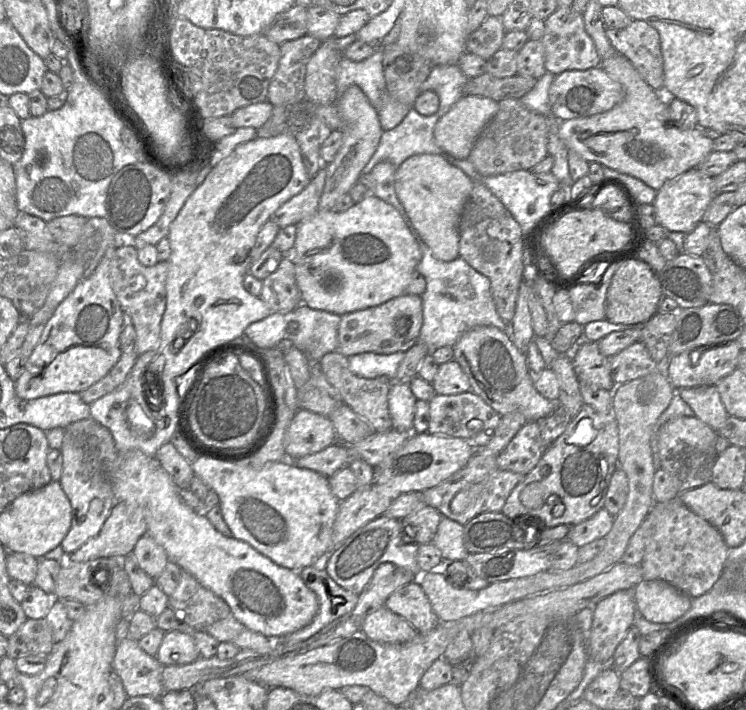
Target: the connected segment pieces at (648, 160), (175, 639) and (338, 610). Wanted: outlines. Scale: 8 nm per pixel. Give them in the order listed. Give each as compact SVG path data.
M616 52L602 59L600 67L623 86L624 99L606 112L559 121L558 135L568 150L575 151L590 163L598 162L620 173L636 177L656 191L668 180L697 167L713 151L713 139L701 128L684 130L673 123L668 99L650 87L625 56Z
M185 629L166 632L155 657L164 666L185 665L199 659L193 631Z
M322 564L308 566L297 572L316 594L319 609L310 624L278 640L290 644L311 638L337 618L351 612L358 602L358 595L339 586Z

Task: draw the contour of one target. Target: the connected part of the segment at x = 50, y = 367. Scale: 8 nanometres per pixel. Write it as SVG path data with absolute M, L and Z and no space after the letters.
M109 257L98 260L93 270L85 268L83 276L73 291L57 306L37 345L26 358L24 371L15 381L15 392L19 398L32 400L64 392L82 392L106 376L117 363L121 355L120 337L124 328L123 311L111 288L109 268Z

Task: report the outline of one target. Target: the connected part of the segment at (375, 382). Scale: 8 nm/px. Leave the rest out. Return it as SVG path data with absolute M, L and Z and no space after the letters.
M338 351L329 352L329 353L325 354L319 360L319 362L312 363L312 364L317 364L319 366L320 370L326 376L326 379L328 380L328 382L340 393L344 404L347 405L348 407L350 407L355 413L357 413L364 420L366 420L369 423L369 425L373 428L374 431L376 431L376 432L385 432L385 431L389 431L389 430L393 429L393 427L392 427L392 419L390 417L389 408L388 408L388 393L389 393L389 388L391 386L391 380L387 376L379 376L379 377L376 377L376 378L373 378L373 379L367 379L367 378L363 378L363 377L357 376L349 368L348 357L342 355Z

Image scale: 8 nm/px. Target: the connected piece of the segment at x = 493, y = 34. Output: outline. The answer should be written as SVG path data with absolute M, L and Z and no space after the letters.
M488 16L474 32L469 34L466 49L488 60L502 48L505 33L501 17Z

